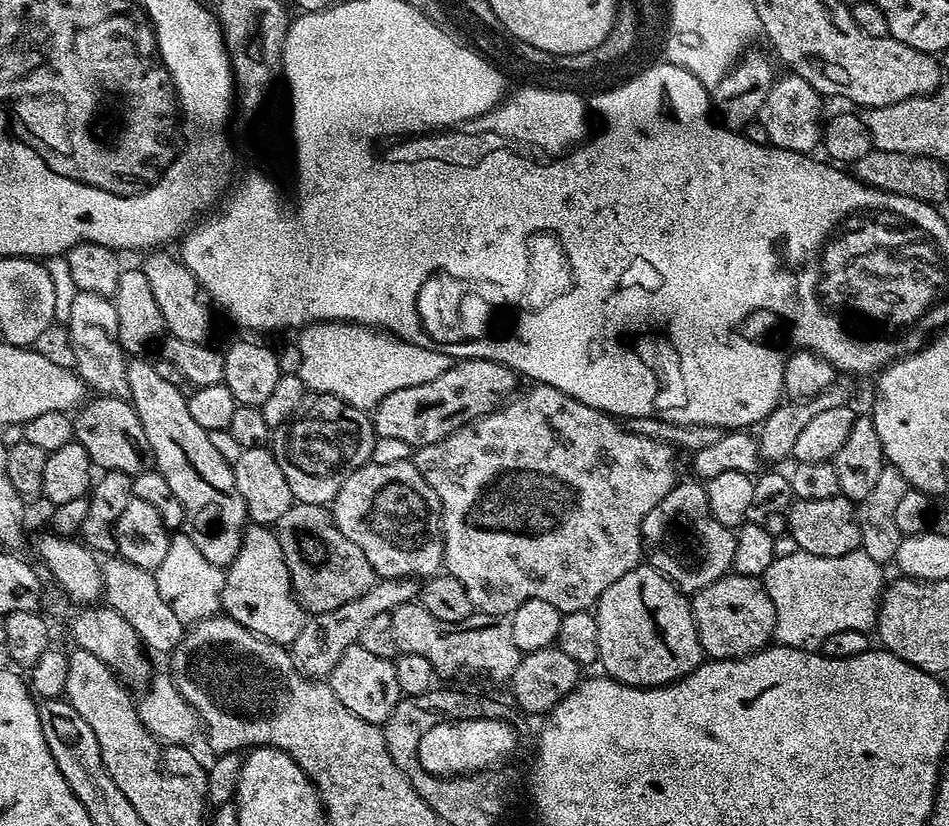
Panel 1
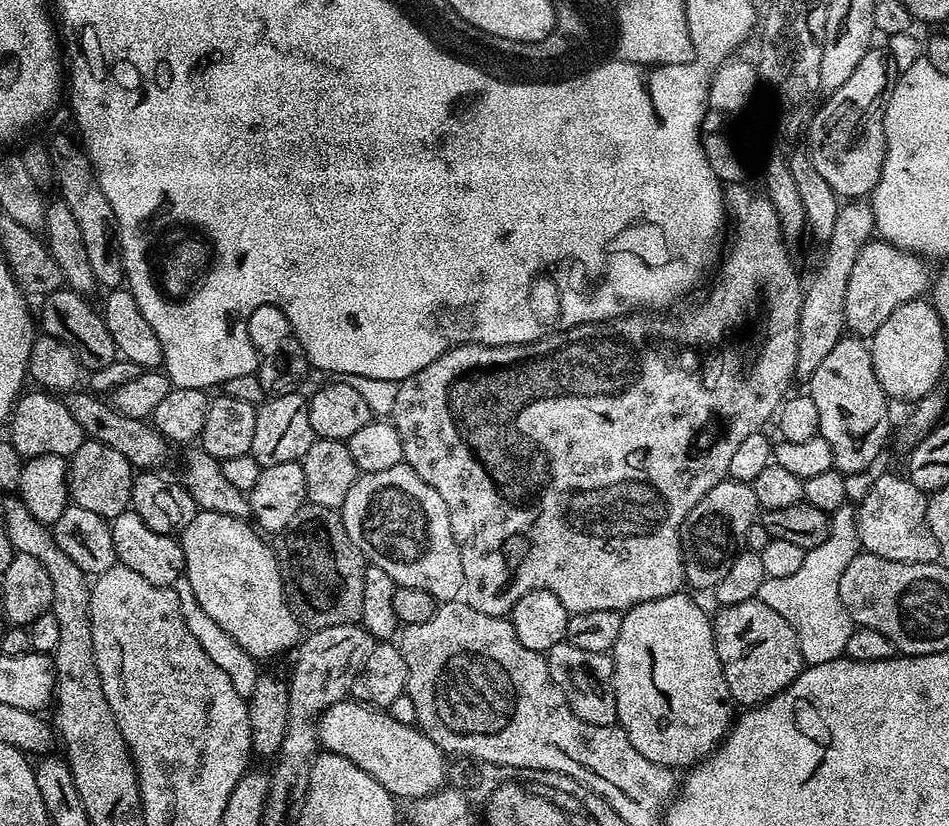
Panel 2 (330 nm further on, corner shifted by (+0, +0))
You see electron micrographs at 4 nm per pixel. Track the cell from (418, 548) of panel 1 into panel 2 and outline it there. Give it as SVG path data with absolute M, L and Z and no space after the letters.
M409 464L390 466L390 470L360 472L354 486L350 486L350 494L346 494L346 502L339 514L344 519L350 542L358 546L365 561L386 570L398 586L418 586L418 590L426 590L438 602L455 601L463 593L462 558L456 539L452 537L446 502L434 486L422 482L422 478L414 474Z

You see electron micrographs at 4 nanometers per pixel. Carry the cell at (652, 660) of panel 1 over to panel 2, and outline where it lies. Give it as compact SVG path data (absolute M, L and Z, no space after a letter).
M683 591L675 592L662 598L654 598L650 602L635 604L633 608L627 609L622 615L622 630L618 630L618 642L612 647L611 657L614 666L614 698L616 699L616 718L619 727L624 729L626 738L630 738L630 746L638 750L638 754L650 758L650 762L658 762L662 766L673 770L691 769L701 760L712 755L716 751L721 740L728 735L734 723L734 701L730 690L726 686L726 678L722 670L722 662L718 658L718 650L712 633L712 620L707 616L690 597L684 596Z

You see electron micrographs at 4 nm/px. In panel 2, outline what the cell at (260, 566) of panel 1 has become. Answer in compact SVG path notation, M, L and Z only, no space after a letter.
M197 511L194 522L186 526L179 537L184 551L184 570L186 579L198 598L198 606L242 646L254 658L276 656L279 652L295 649L302 636L302 625L292 613L288 596L284 592L284 580L280 577L280 561L277 553L268 549L265 537L248 520L230 518L226 514Z

